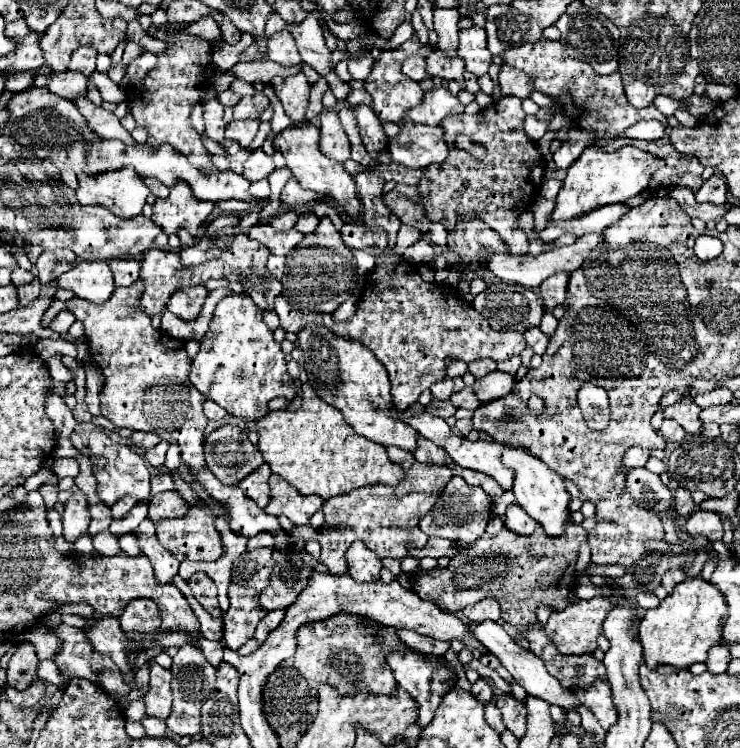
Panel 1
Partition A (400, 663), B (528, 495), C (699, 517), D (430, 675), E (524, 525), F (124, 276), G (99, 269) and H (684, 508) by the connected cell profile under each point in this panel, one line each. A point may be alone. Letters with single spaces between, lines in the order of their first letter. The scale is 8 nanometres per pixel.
A D
B
C
E
F
G
H

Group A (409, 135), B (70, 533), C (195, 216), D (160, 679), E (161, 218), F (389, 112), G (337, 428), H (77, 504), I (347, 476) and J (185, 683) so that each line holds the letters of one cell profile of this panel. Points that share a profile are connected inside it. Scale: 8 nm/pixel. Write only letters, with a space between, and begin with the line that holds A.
A
B H
C E
D
F
G I
J

